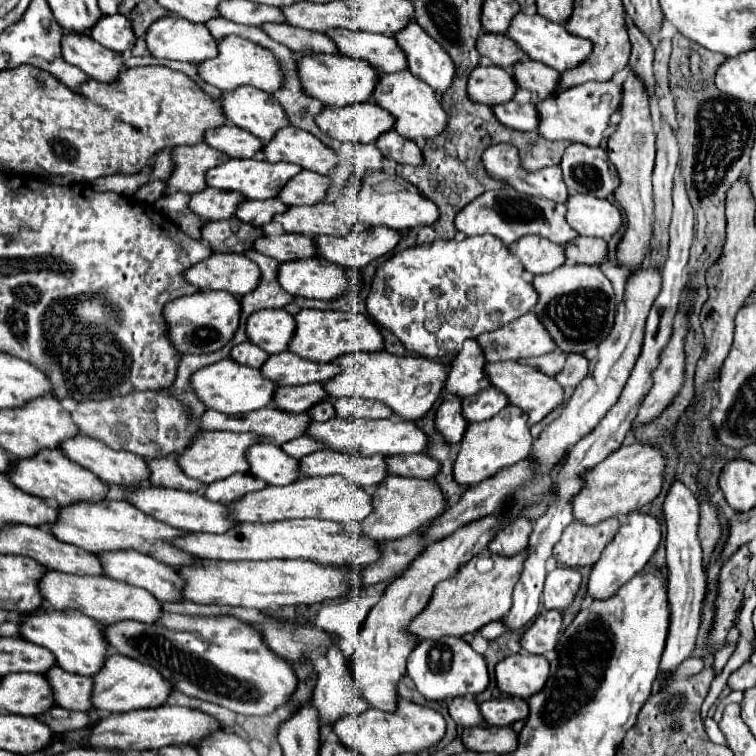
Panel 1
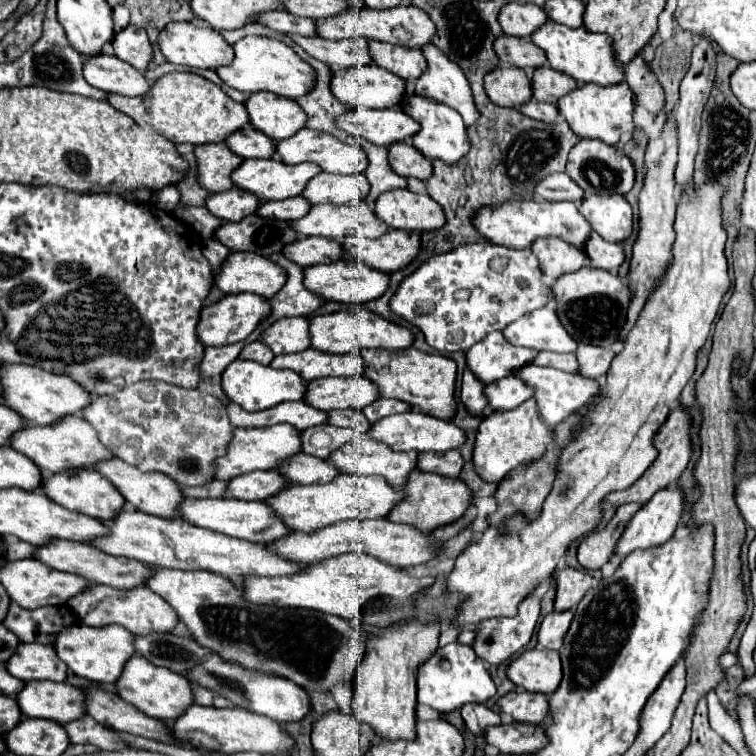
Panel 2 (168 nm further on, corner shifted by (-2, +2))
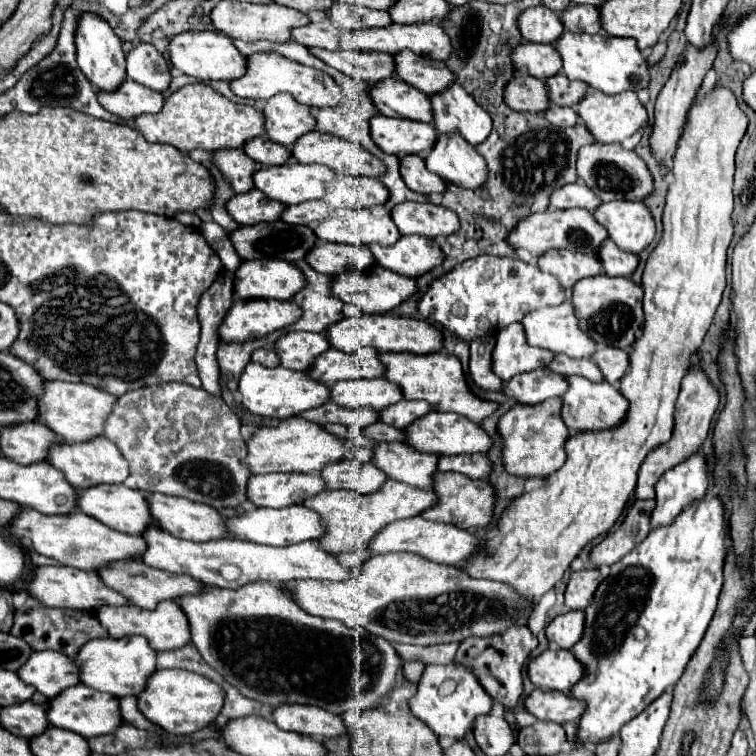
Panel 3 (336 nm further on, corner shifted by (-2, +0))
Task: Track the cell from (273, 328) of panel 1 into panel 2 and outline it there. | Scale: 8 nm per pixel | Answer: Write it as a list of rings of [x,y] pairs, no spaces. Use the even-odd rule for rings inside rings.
[[[290,318],[290,320],[276,320],[270,324],[260,340],[270,346],[274,354],[292,354],[310,348],[310,334],[308,334],[308,320],[306,318]]]

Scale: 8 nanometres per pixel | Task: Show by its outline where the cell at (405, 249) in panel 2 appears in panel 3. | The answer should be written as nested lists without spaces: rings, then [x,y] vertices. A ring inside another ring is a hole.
[[[402,236],[394,246],[368,248],[380,266],[410,278],[418,278],[444,262],[440,242],[424,236]]]

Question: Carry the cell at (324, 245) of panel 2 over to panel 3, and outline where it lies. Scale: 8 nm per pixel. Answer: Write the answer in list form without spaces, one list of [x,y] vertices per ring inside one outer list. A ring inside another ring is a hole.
[[[320,242],[308,256],[306,262],[322,274],[338,276],[346,270],[368,270],[374,266],[374,256],[368,246],[354,244],[330,244]]]

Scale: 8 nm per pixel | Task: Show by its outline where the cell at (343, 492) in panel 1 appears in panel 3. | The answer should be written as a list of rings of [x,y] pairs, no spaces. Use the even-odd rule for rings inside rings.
[[[388,480],[378,492],[360,496],[352,490],[324,490],[314,498],[308,498],[304,506],[316,510],[326,522],[326,534],[320,540],[320,546],[330,554],[360,554],[364,560],[368,558],[366,550],[372,542],[374,534],[388,526],[390,522],[412,518],[432,508],[438,502],[438,496],[432,490],[420,490],[396,480]]]

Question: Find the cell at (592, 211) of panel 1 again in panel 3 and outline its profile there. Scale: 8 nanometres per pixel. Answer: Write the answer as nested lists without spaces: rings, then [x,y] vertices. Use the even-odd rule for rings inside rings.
[[[608,202],[596,208],[594,218],[626,252],[640,254],[656,236],[656,222],[644,202]]]

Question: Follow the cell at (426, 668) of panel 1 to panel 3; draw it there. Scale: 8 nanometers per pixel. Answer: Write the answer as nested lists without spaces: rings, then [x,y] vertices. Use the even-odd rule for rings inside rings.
[[[426,666],[420,682],[418,692],[410,700],[412,712],[416,718],[420,718],[436,736],[446,736],[452,740],[462,740],[468,730],[474,728],[474,720],[478,716],[486,716],[492,710],[492,700],[482,690],[480,682],[474,678],[474,674],[464,666]]]

